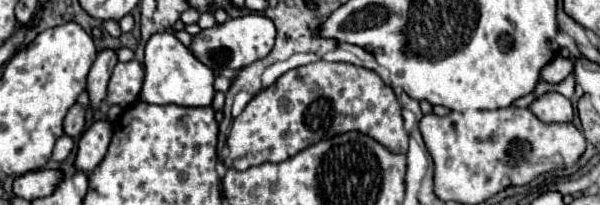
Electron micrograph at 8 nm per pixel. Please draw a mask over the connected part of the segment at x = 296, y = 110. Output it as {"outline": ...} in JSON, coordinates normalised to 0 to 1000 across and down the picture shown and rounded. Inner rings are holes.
{"outline":[[[542,293],[518,302],[482,341],[458,400],[458,420],[435,439],[388,585],[378,673],[382,761],[375,771],[375,810],[412,829],[442,790],[472,790],[535,683],[582,634],[625,673],[655,751],[678,751],[682,654],[672,624],[668,507],[652,420],[645,420],[622,341],[602,322]]]}

